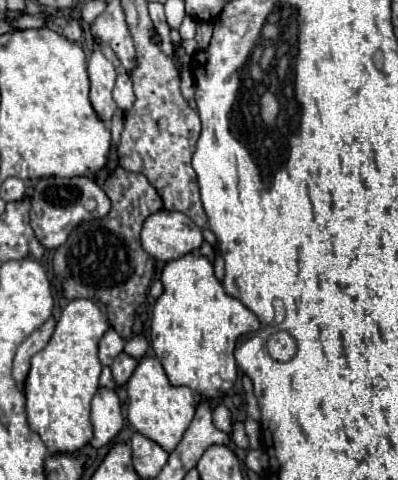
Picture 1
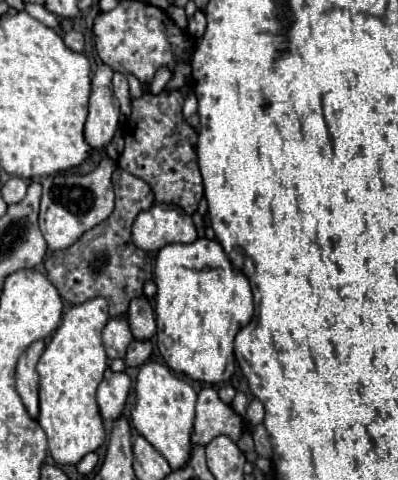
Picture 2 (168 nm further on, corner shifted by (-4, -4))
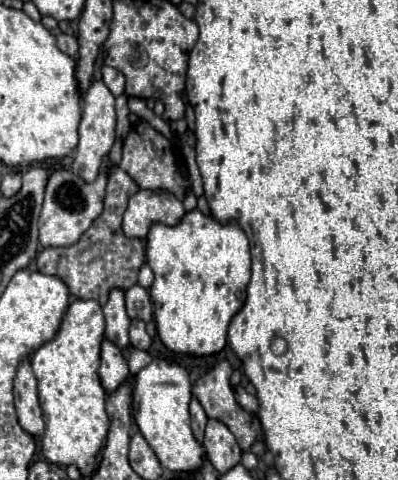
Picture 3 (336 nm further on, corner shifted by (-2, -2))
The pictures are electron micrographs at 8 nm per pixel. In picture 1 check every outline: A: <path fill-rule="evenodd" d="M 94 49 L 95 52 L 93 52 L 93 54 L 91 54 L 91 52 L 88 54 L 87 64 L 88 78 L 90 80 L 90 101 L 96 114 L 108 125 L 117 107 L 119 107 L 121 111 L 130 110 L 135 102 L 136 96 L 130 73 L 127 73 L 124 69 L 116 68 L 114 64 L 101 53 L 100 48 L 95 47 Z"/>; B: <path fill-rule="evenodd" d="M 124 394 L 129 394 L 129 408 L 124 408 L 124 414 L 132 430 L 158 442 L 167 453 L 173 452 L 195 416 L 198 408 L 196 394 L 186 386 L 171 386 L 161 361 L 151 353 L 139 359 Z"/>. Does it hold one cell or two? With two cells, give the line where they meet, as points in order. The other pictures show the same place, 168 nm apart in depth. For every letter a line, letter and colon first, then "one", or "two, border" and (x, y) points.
A: two, border (119, 69), (111, 92), (112, 99), (118, 106)
B: one

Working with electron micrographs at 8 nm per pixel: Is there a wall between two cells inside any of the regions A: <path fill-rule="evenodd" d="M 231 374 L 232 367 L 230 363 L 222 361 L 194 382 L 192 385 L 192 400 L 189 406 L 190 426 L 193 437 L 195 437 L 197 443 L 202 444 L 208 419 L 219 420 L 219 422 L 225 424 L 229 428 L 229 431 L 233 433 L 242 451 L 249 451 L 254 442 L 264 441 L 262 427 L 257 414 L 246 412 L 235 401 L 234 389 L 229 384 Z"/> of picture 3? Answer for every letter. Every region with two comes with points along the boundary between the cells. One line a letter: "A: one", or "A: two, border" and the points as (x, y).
A: two, border (192, 397), (198, 401), (207, 419)

